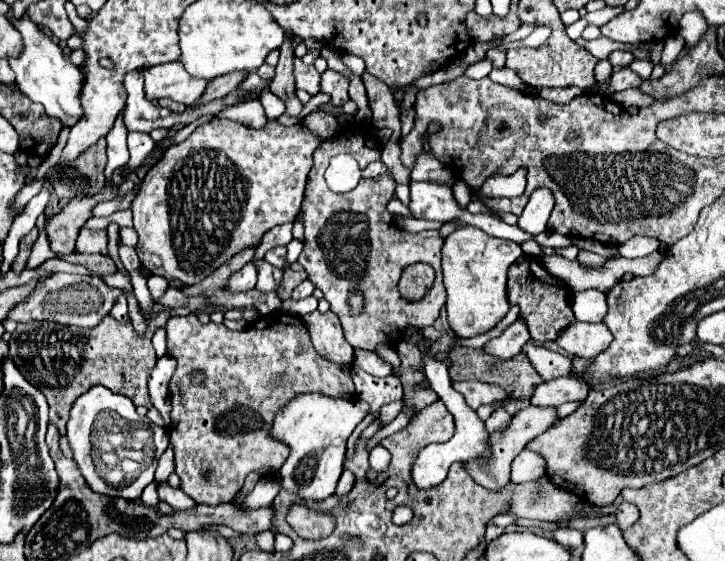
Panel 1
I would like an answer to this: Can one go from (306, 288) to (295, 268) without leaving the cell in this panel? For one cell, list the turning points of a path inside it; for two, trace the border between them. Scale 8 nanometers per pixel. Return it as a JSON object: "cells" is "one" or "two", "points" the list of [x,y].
{"cells":"two","points":[[291,298],[293,290],[299,284],[301,284],[303,280],[307,279]]}

